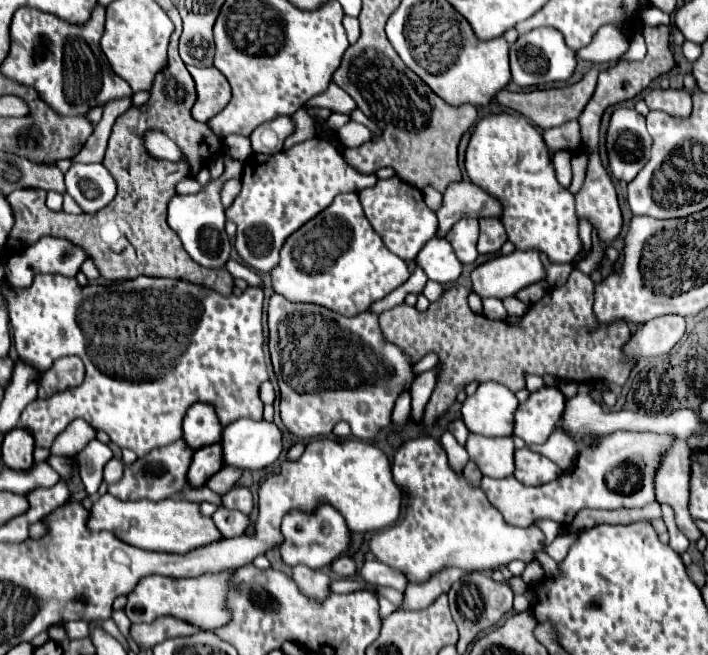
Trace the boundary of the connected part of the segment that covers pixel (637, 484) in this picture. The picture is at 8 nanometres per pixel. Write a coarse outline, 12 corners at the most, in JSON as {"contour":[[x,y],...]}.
{"contour":[[612,432],[542,486],[484,476],[512,526],[640,508],[672,434]]}

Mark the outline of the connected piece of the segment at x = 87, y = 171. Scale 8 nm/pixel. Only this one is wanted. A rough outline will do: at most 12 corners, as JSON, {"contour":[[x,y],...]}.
{"contour":[[72,162],[66,192],[84,212],[116,196],[102,164]]}

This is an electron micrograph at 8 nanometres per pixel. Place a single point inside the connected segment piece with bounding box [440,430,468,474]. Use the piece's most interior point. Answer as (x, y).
(457, 454)

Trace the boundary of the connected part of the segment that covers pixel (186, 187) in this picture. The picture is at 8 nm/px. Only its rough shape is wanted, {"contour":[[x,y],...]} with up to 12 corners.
{"contour":[[194,178],[176,184],[178,194],[200,192],[200,186]]}

